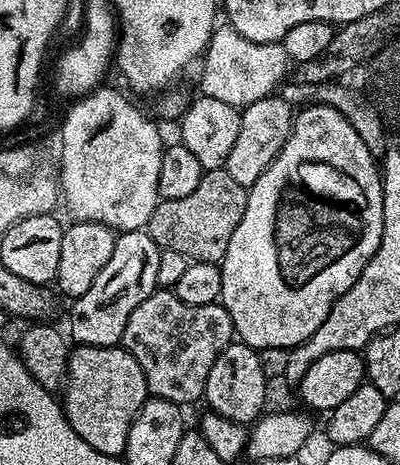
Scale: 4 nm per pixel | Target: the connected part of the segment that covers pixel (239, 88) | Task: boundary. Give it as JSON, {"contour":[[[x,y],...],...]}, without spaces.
{"contour":[[[219,25],[212,33],[208,47],[202,56],[202,74],[200,76],[201,95],[214,100],[225,101],[226,104],[243,108],[254,100],[271,97],[289,66],[290,59],[283,43],[271,42],[258,45],[257,42],[246,40],[232,26]]]}

